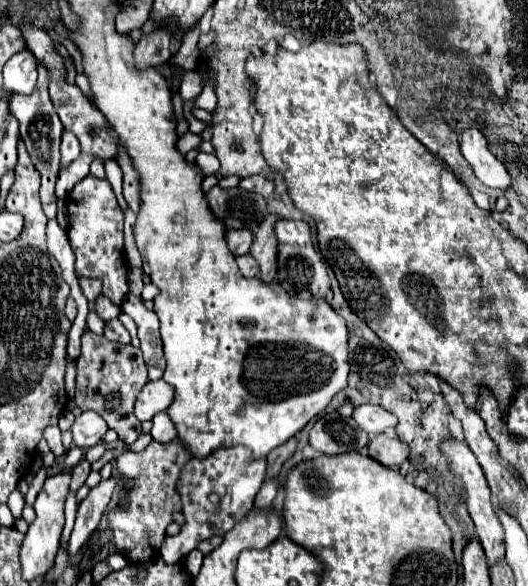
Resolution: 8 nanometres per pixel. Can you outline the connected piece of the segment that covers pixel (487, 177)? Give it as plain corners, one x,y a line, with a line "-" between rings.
470,127
460,135
460,149
464,159
472,165
476,177
484,185
492,189
502,189
502,191
512,185
512,177
506,165
490,153
486,137
478,129

